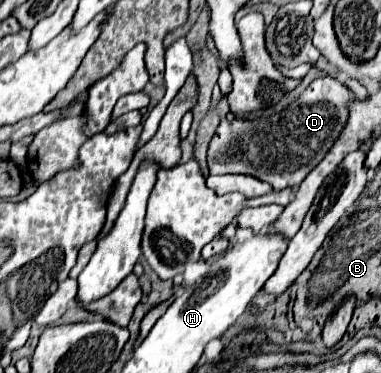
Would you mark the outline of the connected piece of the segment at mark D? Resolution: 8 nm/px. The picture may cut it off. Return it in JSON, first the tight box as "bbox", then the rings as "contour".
{"bbox":[207,76,353,190],"contour":[[[331,76],[317,78],[313,80],[307,90],[293,100],[283,112],[267,116],[267,118],[235,118],[235,120],[221,120],[217,126],[215,136],[209,142],[207,150],[207,166],[209,174],[251,174],[267,184],[271,184],[273,190],[283,190],[287,186],[299,186],[303,178],[323,160],[327,150],[333,146],[337,136],[341,134],[345,122],[347,122],[347,104],[353,100],[353,94],[337,80]]]}

